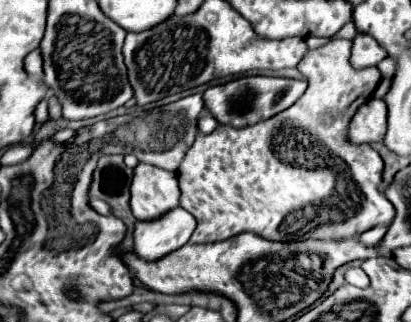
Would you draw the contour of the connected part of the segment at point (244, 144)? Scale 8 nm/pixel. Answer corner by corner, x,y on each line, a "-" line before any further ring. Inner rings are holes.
331,38
325,46
309,50
297,64
297,70
307,78
309,88
293,106
253,126
239,130
231,126
217,126
211,134
197,134
177,170
181,190
179,206
197,220
197,228
191,234
191,244
227,240
239,232
253,232
273,242
347,240
379,224
389,226
393,222
395,208
385,194
377,190
383,172
381,156
369,144
353,144
347,138
349,122
353,118
351,114
355,114
357,108
371,98
373,90
377,88
375,82
381,82
381,72
375,66
355,70
349,64
349,56
351,40
-
331,156
343,160
359,190
331,188

